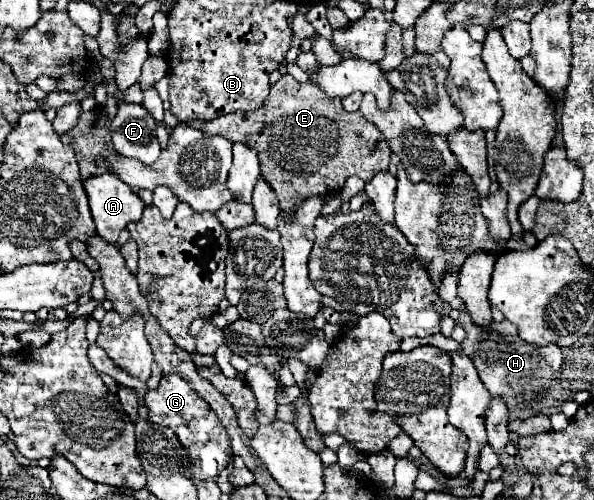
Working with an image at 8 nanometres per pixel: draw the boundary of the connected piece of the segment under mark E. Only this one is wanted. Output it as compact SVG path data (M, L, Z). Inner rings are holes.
M282 75L280 81L270 87L270 97L258 111L234 111L210 123L192 121L190 125L206 135L222 135L232 143L242 141L256 149L262 175L278 195L280 213L284 215L288 215L294 205L302 203L310 195L338 193L348 175L358 175L360 179L370 181L376 173L388 169L390 163L390 149L384 135L370 121L366 121L360 111L346 111L338 99L330 99L326 93L320 93L320 89L312 83L298 83L292 75Z

